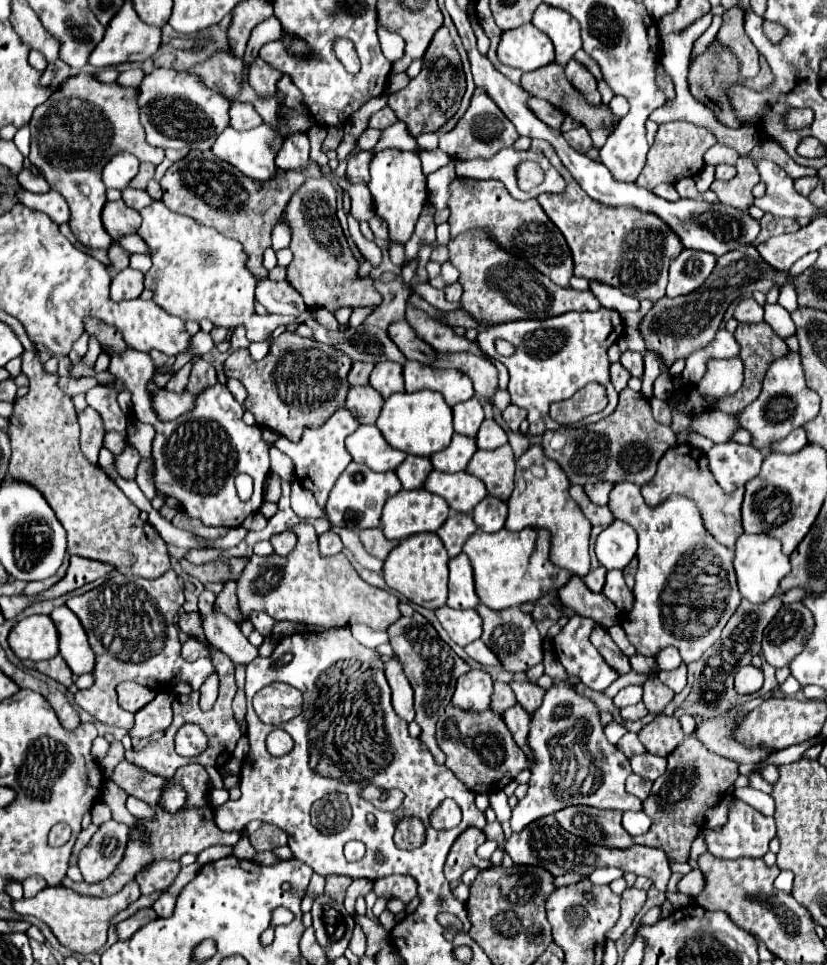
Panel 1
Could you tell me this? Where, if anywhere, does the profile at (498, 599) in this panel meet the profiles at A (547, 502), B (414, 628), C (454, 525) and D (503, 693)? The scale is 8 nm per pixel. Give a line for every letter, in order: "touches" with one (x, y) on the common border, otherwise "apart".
A: touches (549, 545)
B: apart
C: touches (466, 540)
D: apart

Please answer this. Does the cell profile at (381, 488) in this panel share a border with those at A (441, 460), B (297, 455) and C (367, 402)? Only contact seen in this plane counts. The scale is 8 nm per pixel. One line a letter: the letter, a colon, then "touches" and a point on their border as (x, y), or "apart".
A: apart
B: touches (335, 482)
C: apart

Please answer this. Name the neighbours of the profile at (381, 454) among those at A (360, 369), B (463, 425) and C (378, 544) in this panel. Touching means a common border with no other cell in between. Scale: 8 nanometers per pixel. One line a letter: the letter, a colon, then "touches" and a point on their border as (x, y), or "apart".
A: apart
B: apart
C: apart

